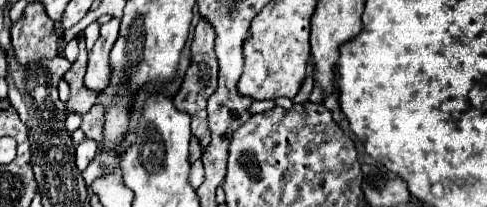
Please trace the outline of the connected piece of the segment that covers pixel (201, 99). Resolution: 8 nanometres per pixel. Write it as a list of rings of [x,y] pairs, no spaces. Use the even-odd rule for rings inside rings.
[[[201,19],[195,27],[195,35],[193,35],[193,43],[191,43],[191,65],[187,69],[185,81],[181,85],[181,91],[175,95],[173,105],[179,111],[189,113],[191,117],[191,131],[195,137],[199,137],[201,145],[207,147],[209,145],[209,125],[207,125],[207,97],[215,91],[217,85],[217,75],[219,75],[219,65],[215,61],[215,27],[207,21]]]

